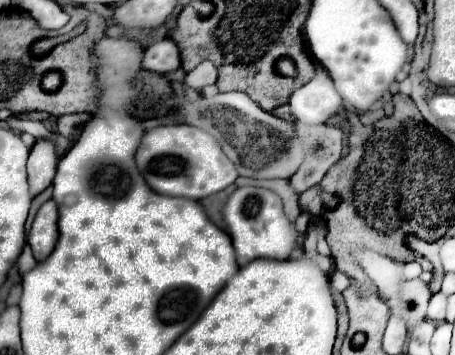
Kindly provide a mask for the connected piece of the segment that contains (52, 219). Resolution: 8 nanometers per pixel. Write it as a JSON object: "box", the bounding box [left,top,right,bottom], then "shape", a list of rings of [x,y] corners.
{"box":[28,200,58,262],"shape":[[[48,200],[42,204],[42,208],[38,210],[32,228],[30,228],[30,236],[28,236],[28,244],[32,246],[34,258],[38,262],[46,260],[50,256],[50,250],[54,250],[56,240],[58,240],[58,208],[54,200]]]}

